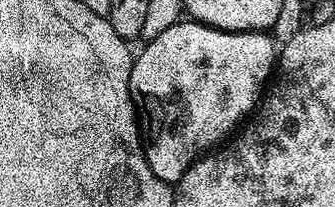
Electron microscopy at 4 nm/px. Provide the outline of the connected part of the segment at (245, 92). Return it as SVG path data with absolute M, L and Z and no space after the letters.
M192 18L173 24L145 45L146 48L133 58L130 94L139 117L150 168L173 186L183 178L194 160L206 150L220 145L257 107L263 89L275 71L279 48L272 35L265 32L225 32Z

